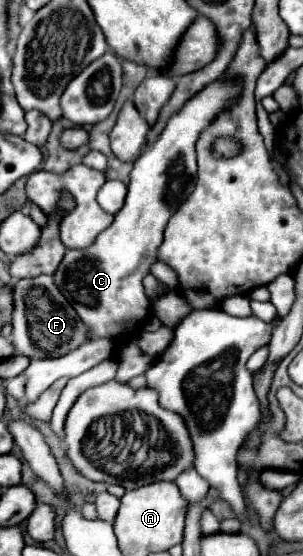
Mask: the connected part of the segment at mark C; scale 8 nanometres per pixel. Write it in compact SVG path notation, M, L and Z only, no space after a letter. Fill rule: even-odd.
M216 80L190 98L184 108L168 120L160 138L154 144L148 144L144 154L140 154L134 162L126 204L114 216L114 222L98 234L90 248L66 252L54 280L60 292L78 312L80 320L90 328L90 338L112 338L116 342L126 342L126 338L116 338L122 334L124 324L130 320L134 324L142 324L142 320L146 320L150 314L150 300L144 294L142 280L146 274L150 274L152 264L158 262L156 254L170 216L194 192L194 144L198 134L216 114L230 106L230 100L238 96L238 92L238 80Z

